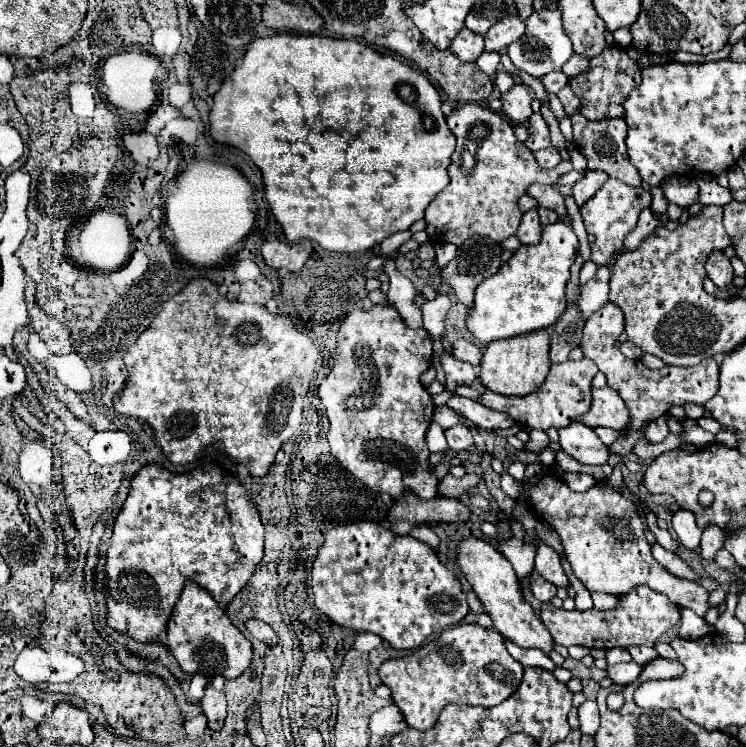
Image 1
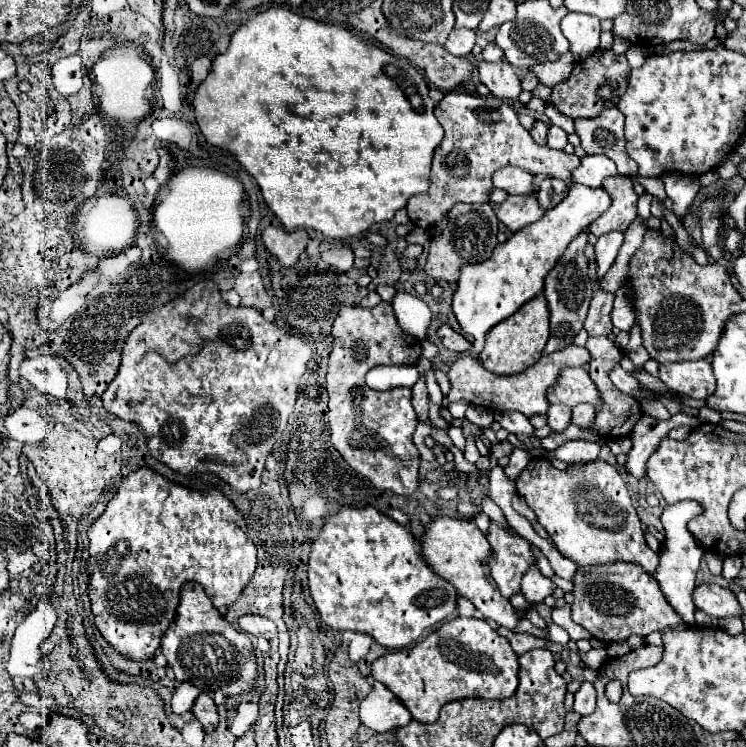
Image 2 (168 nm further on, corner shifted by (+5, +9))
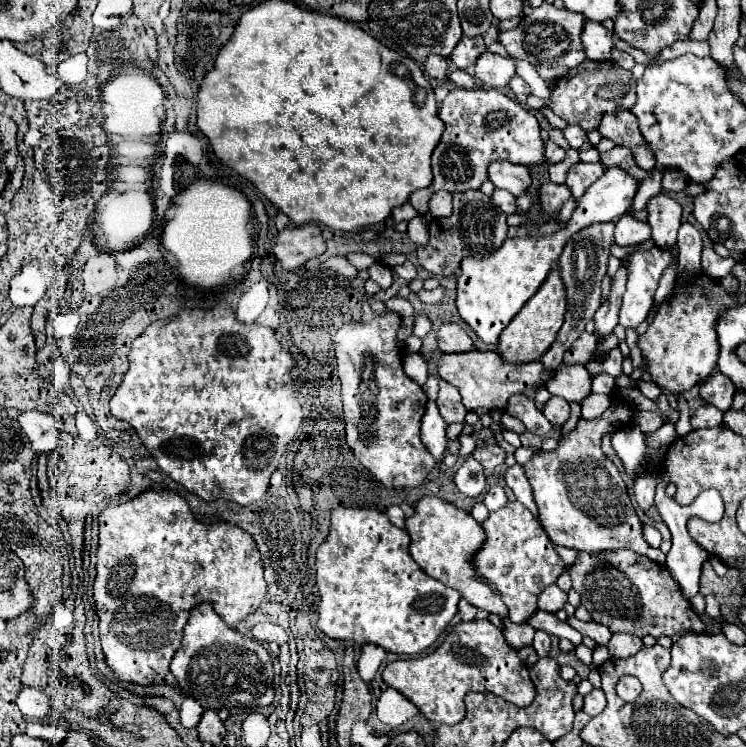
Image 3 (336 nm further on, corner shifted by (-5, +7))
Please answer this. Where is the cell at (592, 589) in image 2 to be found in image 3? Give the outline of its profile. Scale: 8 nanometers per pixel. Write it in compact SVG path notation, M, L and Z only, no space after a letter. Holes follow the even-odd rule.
M632 550L580 552L568 574L572 576L572 588L582 598L582 606L590 610L594 622L608 626L610 632L630 632L638 638L646 634L674 638L684 632L702 634L708 630L702 616L694 614L690 600L686 600L668 568Z

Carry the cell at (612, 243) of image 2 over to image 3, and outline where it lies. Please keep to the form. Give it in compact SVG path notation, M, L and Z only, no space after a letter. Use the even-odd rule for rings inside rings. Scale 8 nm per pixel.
M624 214L616 222L614 238L616 238L618 246L632 246L632 244L646 242L650 238L650 224L642 222L642 220L636 220L630 214Z

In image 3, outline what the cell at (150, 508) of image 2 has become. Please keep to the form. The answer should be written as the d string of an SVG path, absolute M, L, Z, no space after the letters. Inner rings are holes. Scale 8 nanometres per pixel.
M146 490L138 498L116 508L106 508L100 514L96 570L94 602L100 618L100 644L104 662L118 680L142 686L164 682L166 674L170 672L170 660L180 648L188 612L196 604L210 602L216 614L230 628L236 628L238 622L242 622L262 604L266 594L260 552L252 536L226 522L206 528L192 516L188 502L170 490Z

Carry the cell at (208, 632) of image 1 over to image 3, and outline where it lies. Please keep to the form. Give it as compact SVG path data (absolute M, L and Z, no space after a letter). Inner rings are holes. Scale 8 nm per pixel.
M208 602L190 610L182 646L170 664L170 672L178 680L178 688L186 696L196 698L204 710L218 712L226 708L230 716L240 716L274 702L274 670L266 648L228 628Z

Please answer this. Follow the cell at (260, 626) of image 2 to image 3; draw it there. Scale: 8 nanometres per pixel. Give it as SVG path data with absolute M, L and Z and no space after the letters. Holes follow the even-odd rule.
M256 624L256 626L252 628L252 636L254 636L254 640L258 640L258 642L268 642L268 644L274 642L274 644L278 644L278 646L282 646L282 644L288 642L286 630L280 628L278 624Z

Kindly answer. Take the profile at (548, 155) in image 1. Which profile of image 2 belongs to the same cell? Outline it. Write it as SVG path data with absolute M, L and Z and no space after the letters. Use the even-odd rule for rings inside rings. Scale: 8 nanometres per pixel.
M550 126L548 136L546 136L546 146L550 146L550 148L564 148L566 146L566 132L562 128Z

